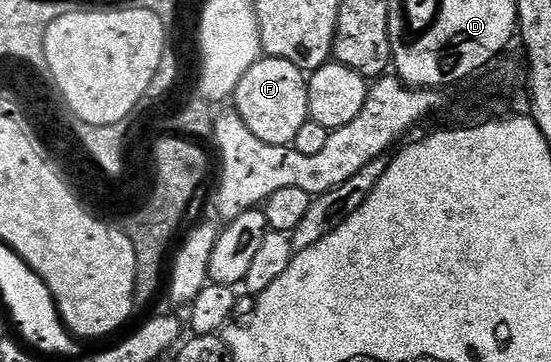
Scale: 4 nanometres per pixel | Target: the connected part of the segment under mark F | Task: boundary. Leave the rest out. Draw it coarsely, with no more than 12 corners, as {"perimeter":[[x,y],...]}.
{"perimeter":[[259,58],[240,77],[233,110],[273,147],[310,118],[308,75]]}

